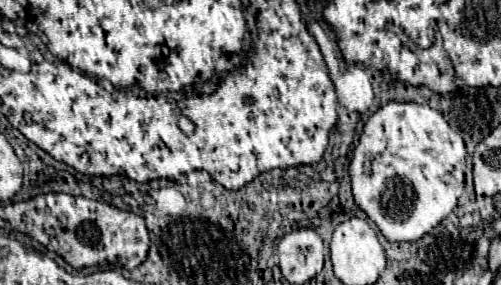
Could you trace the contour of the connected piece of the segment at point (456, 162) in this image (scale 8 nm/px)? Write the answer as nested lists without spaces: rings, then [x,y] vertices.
[[[388,102],[386,106],[382,106],[376,114],[372,114],[368,118],[368,122],[364,124],[364,130],[360,134],[358,146],[352,152],[352,162],[350,162],[350,178],[352,178],[352,194],[354,194],[354,202],[366,212],[366,216],[380,228],[380,232],[386,236],[388,242],[414,242],[420,240],[422,236],[426,236],[432,228],[436,228],[456,206],[456,200],[460,198],[460,194],[464,192],[464,168],[466,168],[466,146],[464,140],[458,132],[454,132],[448,122],[444,120],[444,116],[438,110],[432,110],[426,104],[414,104],[414,102]]]

